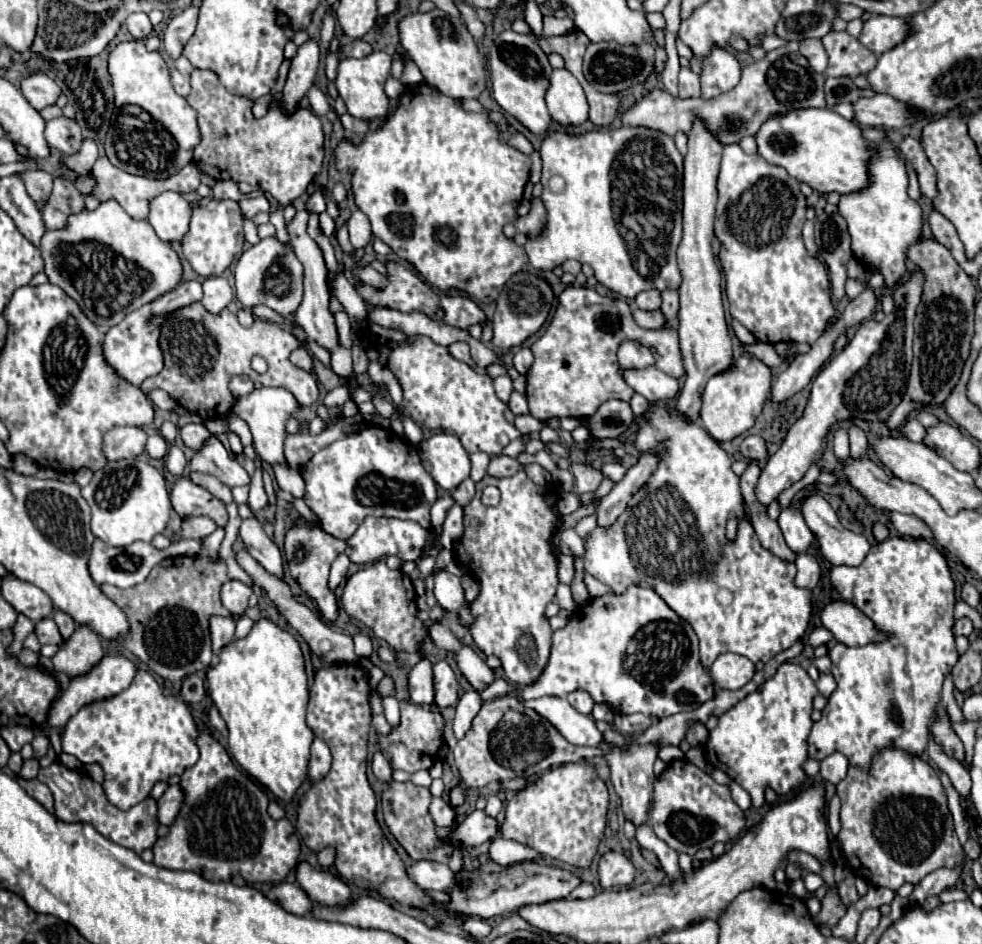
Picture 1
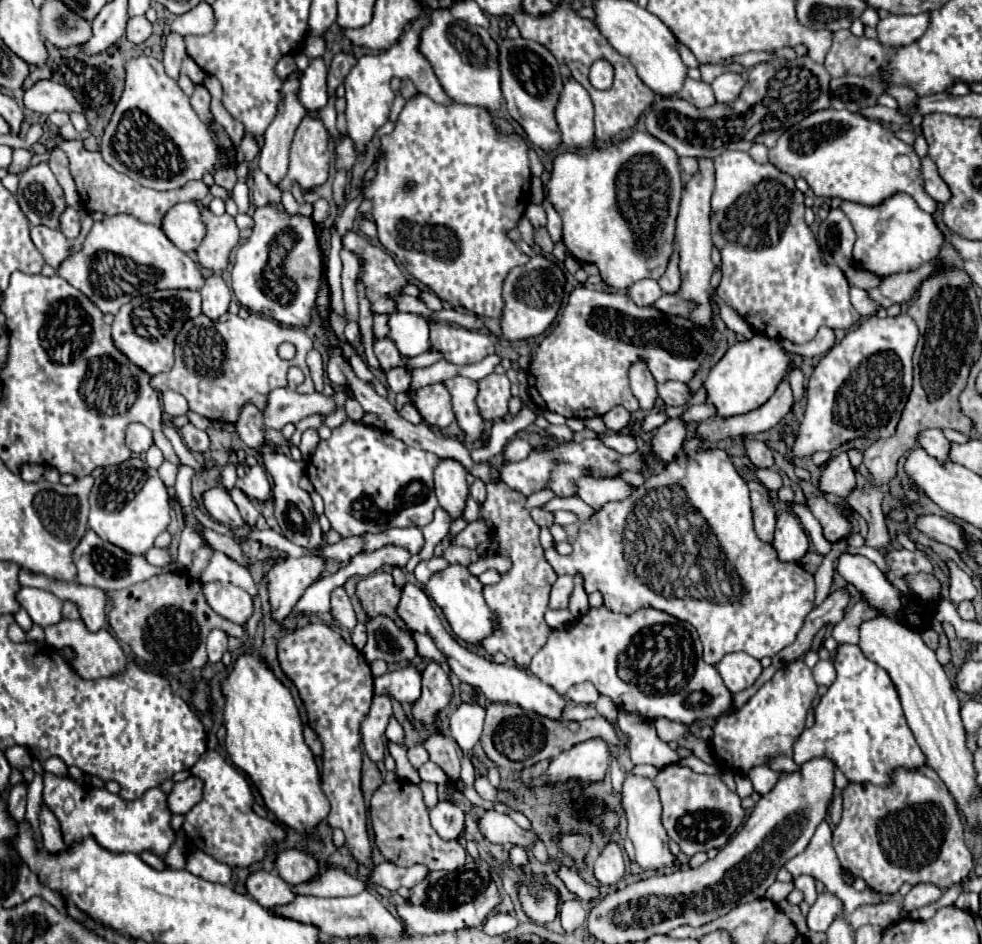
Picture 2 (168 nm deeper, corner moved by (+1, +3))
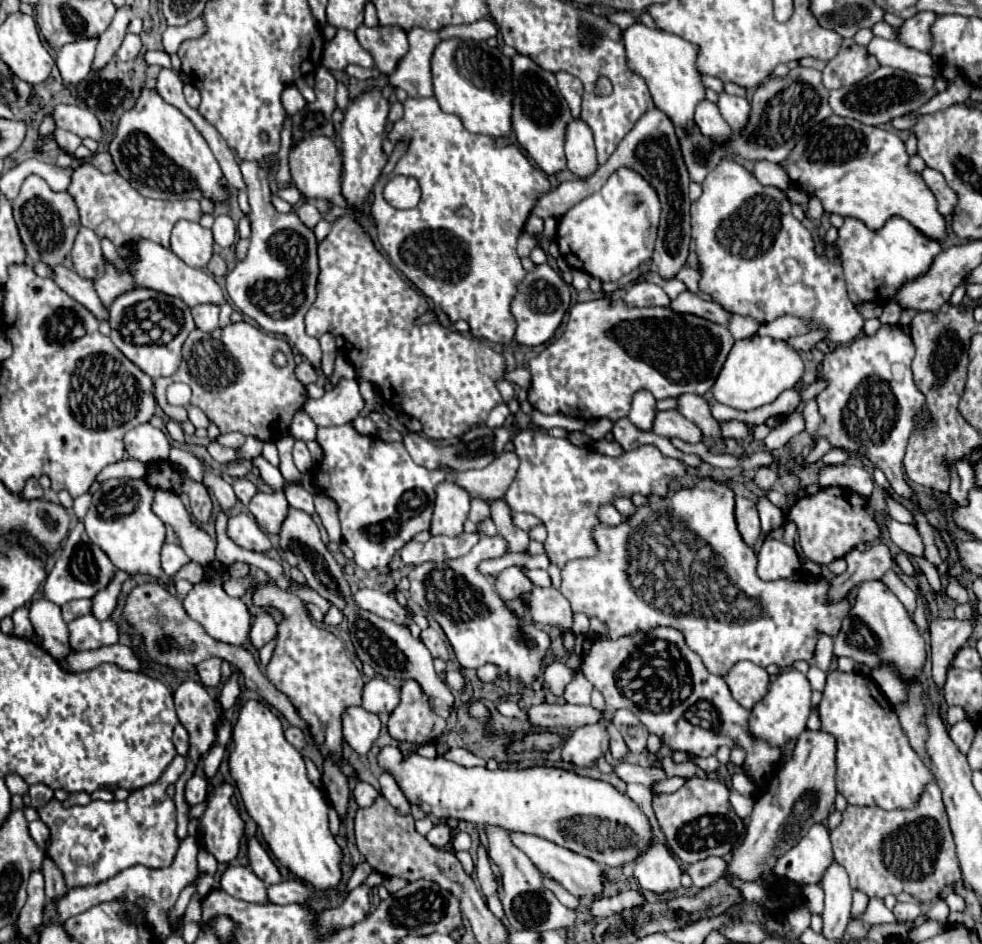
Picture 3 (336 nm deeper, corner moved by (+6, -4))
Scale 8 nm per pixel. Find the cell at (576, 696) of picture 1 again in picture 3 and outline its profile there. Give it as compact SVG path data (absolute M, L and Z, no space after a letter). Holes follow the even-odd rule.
M577 675L565 689L565 701L567 703L573 703L573 705L589 705L589 699L591 699L591 683L583 677L583 675Z

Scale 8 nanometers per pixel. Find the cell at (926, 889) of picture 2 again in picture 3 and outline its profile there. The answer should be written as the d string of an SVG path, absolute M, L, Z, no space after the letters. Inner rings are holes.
M911 901L911 903L897 903L893 913L901 921L913 921L913 919L917 919L921 915L921 905L915 903L915 901Z

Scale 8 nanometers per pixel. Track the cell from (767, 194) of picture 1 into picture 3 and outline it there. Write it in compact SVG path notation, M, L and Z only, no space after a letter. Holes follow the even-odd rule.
M723 159L701 183L703 195L691 203L691 227L693 241L697 245L699 265L703 267L703 277L699 289L709 293L723 309L753 317L757 323L771 323L777 317L793 315L807 323L809 331L805 335L789 337L787 345L795 351L811 351L817 341L829 339L833 343L851 343L863 329L863 317L855 311L849 301L843 271L839 259L827 259L815 253L815 243L811 233L797 221L791 213L791 201L777 187L761 185L753 173L735 163L733 159Z

